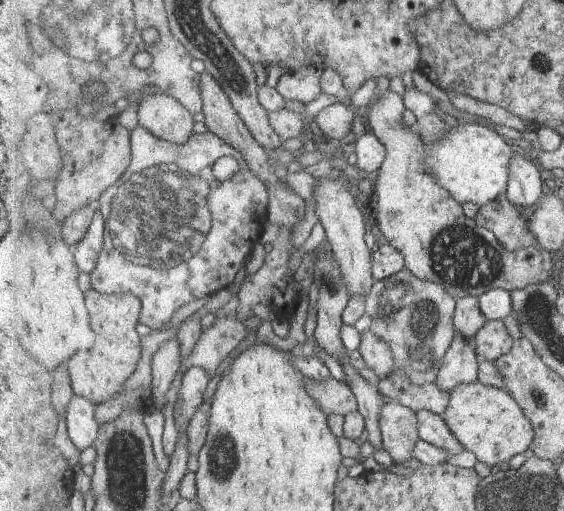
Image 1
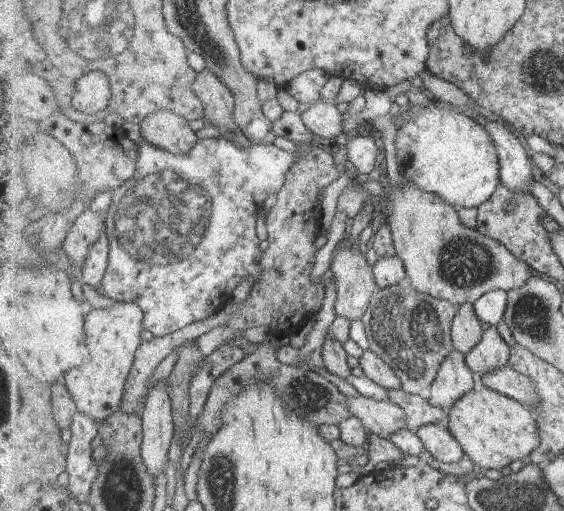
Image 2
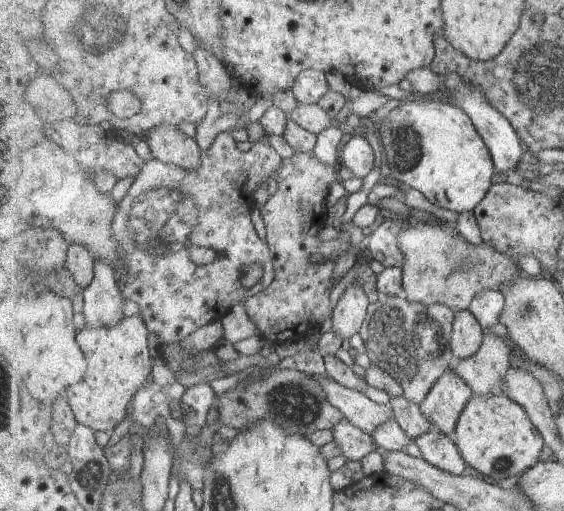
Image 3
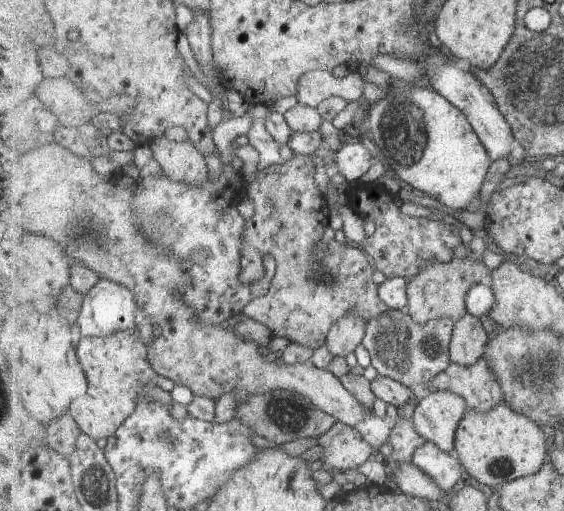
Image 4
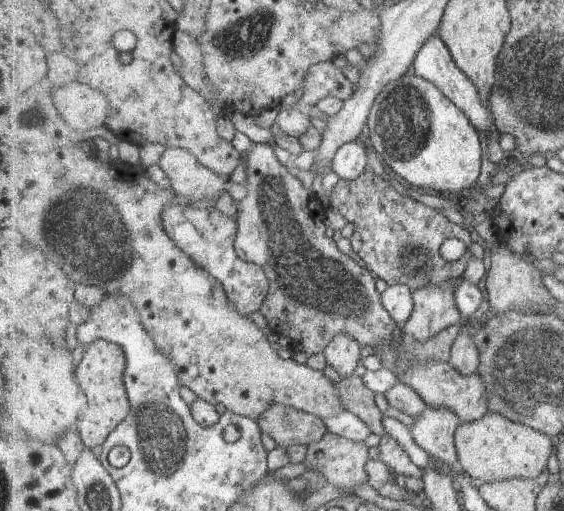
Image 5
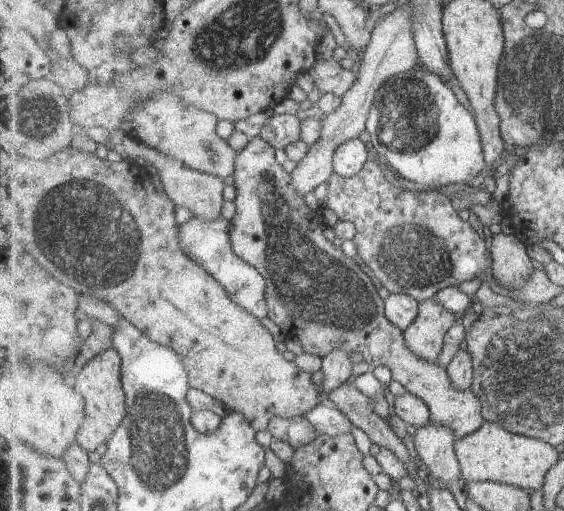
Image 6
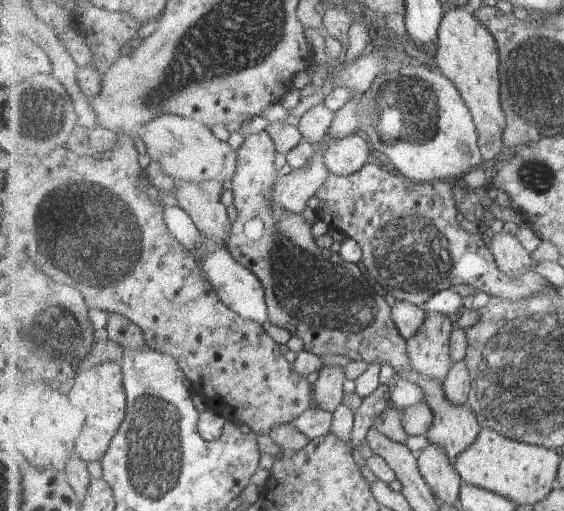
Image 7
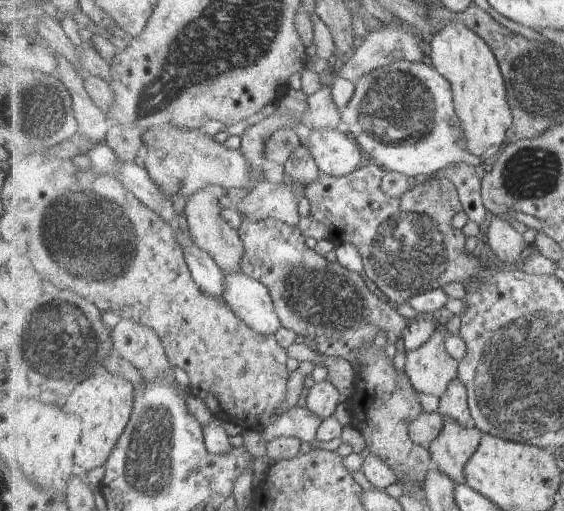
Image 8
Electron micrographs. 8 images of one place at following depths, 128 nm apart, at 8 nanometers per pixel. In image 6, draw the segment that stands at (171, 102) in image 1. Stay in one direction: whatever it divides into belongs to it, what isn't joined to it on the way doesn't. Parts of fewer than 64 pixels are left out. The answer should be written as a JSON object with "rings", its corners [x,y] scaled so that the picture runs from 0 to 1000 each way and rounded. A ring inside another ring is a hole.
{"rings":[[[218,254],[200,258],[195,278],[197,294],[209,299],[218,313],[239,313],[245,305],[259,313],[264,321],[271,321],[278,329],[278,337],[285,344],[291,360],[293,380],[307,391],[309,399],[317,405],[335,409],[342,423],[349,423],[355,431],[378,432],[392,427],[392,407],[395,407],[395,352],[390,346],[339,331],[316,311],[305,309],[296,301],[280,297],[271,290],[254,286],[246,278],[239,278],[239,270],[229,270],[225,262],[218,262]]]}

